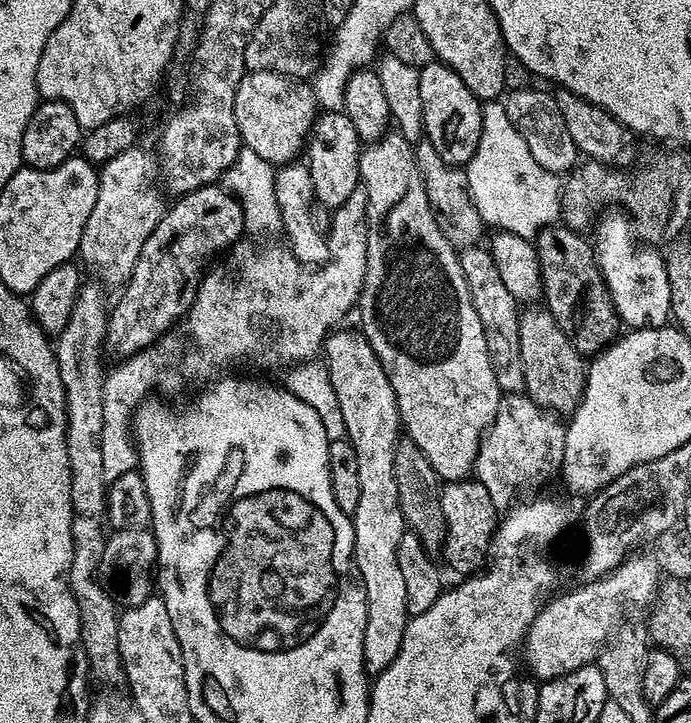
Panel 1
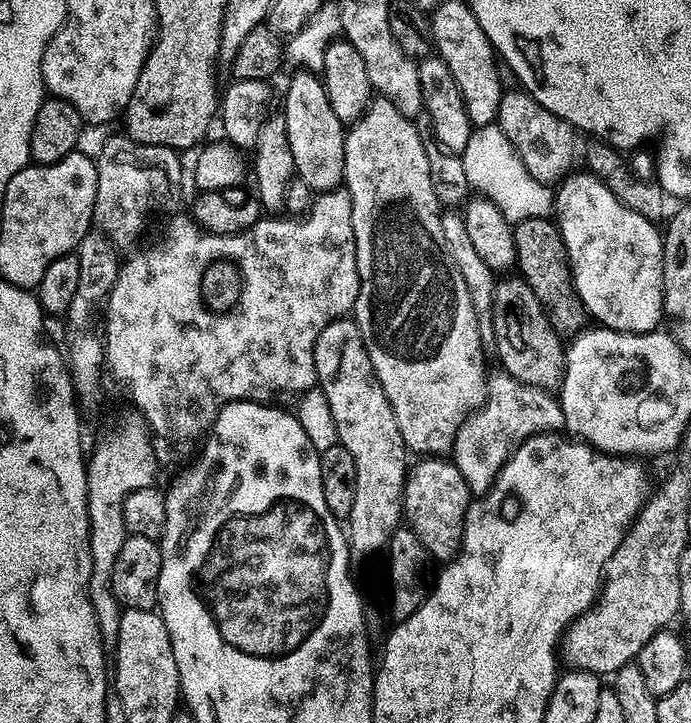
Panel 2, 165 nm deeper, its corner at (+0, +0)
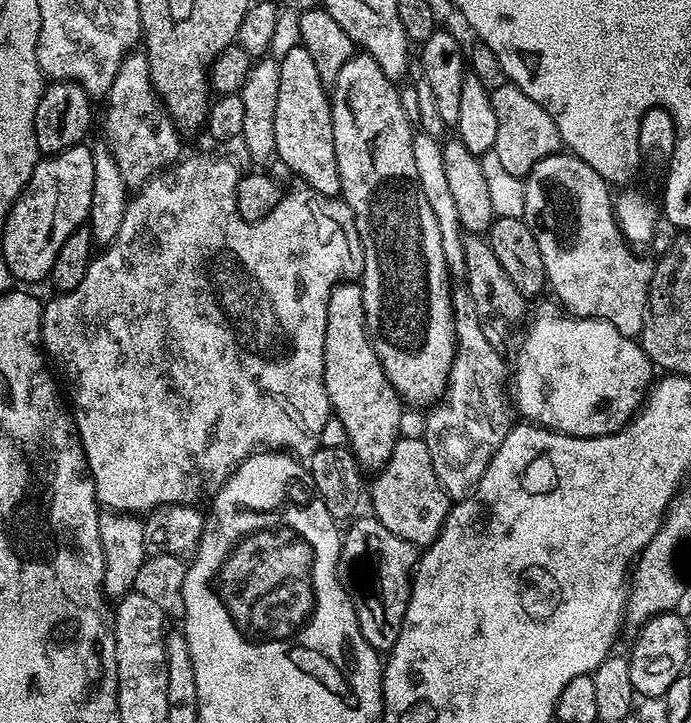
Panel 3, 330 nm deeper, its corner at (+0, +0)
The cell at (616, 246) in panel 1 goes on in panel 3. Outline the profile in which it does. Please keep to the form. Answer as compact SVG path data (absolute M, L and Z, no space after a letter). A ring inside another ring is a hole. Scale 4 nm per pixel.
M557 154L550 158L542 158L538 166L534 166L532 173L524 180L524 189L526 190L526 206L524 207L523 219L531 226L534 238L538 242L538 250L542 250L542 262L546 262L546 274L548 275L548 288L553 292L555 299L573 317L587 318L589 320L605 320L610 322L624 336L633 338L639 337L644 331L644 321L648 311L648 287L652 281L653 261L643 260L642 255L637 254L625 240L619 230L616 220L616 210L614 207L614 196L608 193L610 185L608 181L601 178L599 174L591 168L586 162L582 162L578 157L571 154Z

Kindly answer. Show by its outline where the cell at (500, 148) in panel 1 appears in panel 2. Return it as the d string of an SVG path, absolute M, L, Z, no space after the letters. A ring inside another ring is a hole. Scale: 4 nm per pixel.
M499 123L487 124L473 131L466 150L462 153L466 166L466 178L473 189L478 188L485 199L494 202L509 222L526 218L548 218L554 212L554 192L549 185L538 182L530 170L522 166L522 158L514 150L510 138L502 134Z

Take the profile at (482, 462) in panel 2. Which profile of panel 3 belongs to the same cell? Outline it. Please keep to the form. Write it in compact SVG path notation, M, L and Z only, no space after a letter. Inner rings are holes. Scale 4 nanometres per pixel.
M453 287L452 307L456 313L456 357L452 363L452 375L443 401L425 415L429 416L424 420L422 438L430 450L430 462L434 462L434 474L438 482L444 487L449 501L459 502L475 490L477 482L482 478L486 466L492 461L498 446L514 427L514 419L512 420L514 412L510 407L506 372L504 376L504 360L499 352L501 349L488 341L488 335L484 333L485 321L481 320L474 306L474 298L467 287Z

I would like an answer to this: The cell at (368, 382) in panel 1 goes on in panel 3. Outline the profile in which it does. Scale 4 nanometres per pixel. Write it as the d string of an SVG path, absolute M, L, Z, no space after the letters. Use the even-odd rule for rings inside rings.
M341 282L330 294L330 306L326 314L326 342L324 343L324 385L331 411L346 426L347 447L352 449L361 469L379 470L386 466L397 440L401 439L400 408L402 401L394 386L386 378L378 354L374 354L372 339L364 327L364 303L362 287L356 282Z

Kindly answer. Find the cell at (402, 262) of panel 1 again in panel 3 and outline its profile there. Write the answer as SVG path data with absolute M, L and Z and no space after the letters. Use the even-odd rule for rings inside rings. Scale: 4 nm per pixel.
M357 51L350 58L350 62L346 62L346 66L342 66L342 74L338 74L335 84L330 88L330 103L332 105L332 129L334 130L334 154L338 158L338 174L340 175L340 190L342 199L345 204L350 206L350 210L356 215L356 225L358 226L358 234L360 241L364 247L364 275L362 277L362 302L364 303L364 327L368 330L368 336L372 339L374 346L374 354L378 354L378 358L382 362L382 368L386 374L386 378L394 386L394 390L400 395L401 401L405 405L413 404L416 408L424 408L423 410L431 409L433 406L441 403L444 399L444 393L448 391L450 377L452 375L452 363L456 357L456 313L452 307L452 290L453 285L448 284L450 281L450 273L446 266L446 254L442 254L442 234L438 230L438 221L434 219L434 210L430 210L430 202L426 202L426 194L422 194L422 186L418 182L418 166L414 162L414 150L412 149L412 137L414 135L414 124L408 121L408 116L404 113L404 104L400 101L400 96L396 93L397 85L390 78L386 78L386 74L382 74L382 66L378 66L378 62L374 62L374 58L370 58L367 52Z

